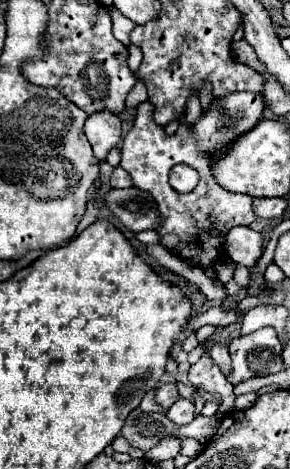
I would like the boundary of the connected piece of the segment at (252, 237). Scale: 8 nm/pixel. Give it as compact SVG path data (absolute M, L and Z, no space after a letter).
M235 226L225 232L225 254L229 254L237 264L253 266L261 256L263 238L259 232L247 226Z

